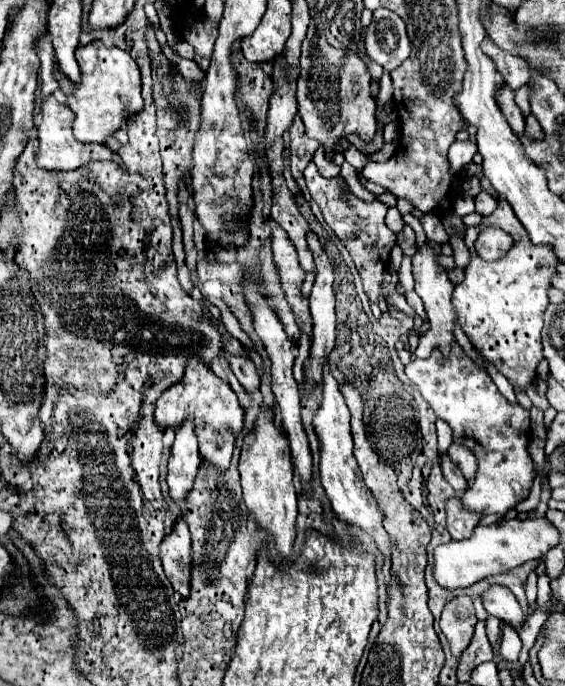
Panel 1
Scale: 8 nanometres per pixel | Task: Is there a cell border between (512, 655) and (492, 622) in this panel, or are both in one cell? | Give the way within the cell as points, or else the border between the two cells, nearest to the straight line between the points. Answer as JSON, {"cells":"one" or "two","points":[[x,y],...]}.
{"cells":"two","points":[[497,649],[502,639],[503,623]]}

